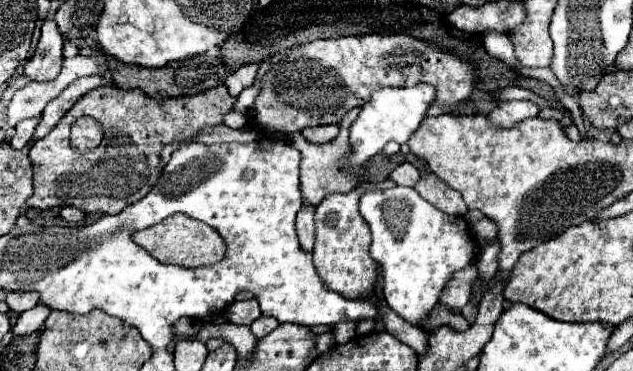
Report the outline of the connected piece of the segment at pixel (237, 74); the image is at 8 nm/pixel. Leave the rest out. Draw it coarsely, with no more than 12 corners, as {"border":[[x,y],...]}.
{"border":[[244,65],[226,77],[232,97],[250,87],[258,65]]}

